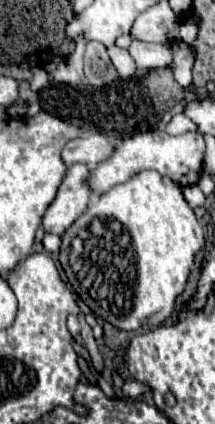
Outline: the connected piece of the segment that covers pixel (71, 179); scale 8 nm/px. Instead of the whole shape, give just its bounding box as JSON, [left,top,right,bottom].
[45,164,89,234]

